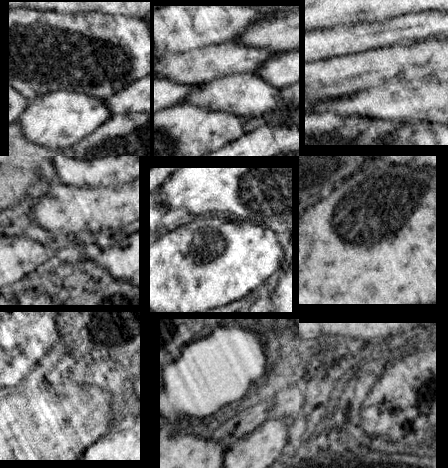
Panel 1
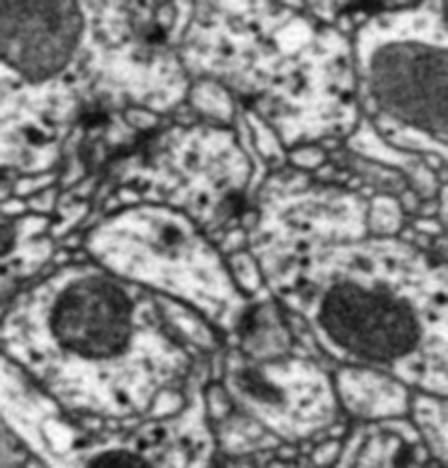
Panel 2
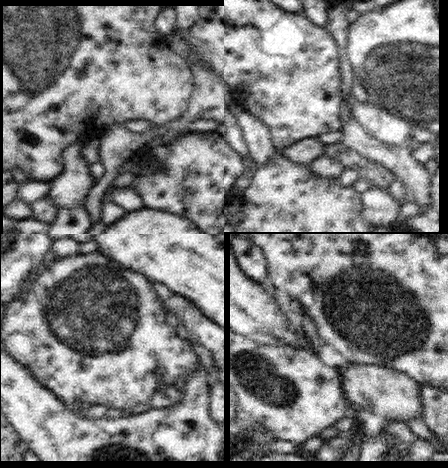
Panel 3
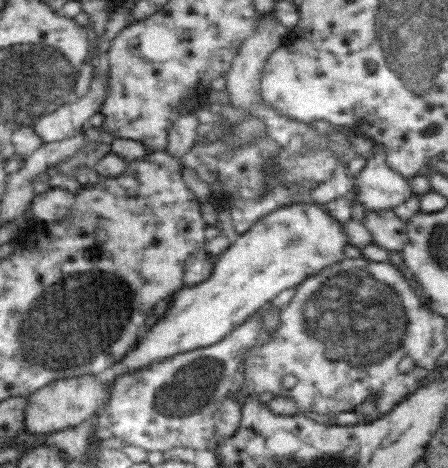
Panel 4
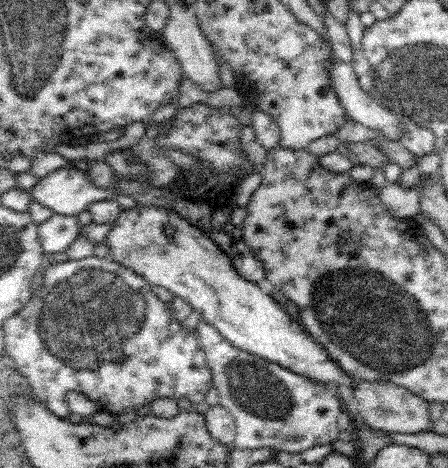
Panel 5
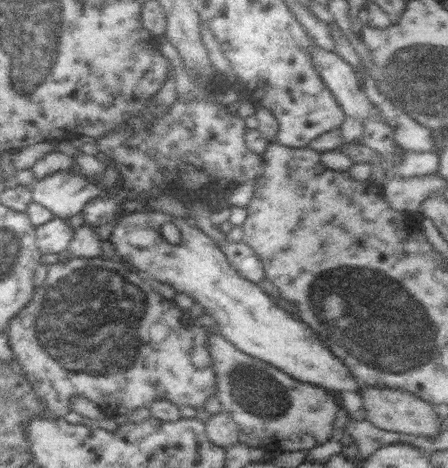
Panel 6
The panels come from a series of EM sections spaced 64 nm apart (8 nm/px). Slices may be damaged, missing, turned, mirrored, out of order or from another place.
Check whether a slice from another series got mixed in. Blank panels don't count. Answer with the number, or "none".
1

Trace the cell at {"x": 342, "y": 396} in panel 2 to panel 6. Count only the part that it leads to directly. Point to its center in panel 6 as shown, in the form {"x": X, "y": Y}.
{"x": 387, "y": 408}

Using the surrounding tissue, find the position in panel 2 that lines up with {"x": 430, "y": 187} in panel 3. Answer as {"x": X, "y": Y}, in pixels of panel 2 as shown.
{"x": 440, "y": 189}

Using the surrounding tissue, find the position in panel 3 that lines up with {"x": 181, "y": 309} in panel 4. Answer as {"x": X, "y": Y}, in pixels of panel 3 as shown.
{"x": 271, "y": 301}

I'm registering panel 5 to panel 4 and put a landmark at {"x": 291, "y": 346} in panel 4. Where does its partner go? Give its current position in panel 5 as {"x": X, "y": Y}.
{"x": 156, "y": 346}

